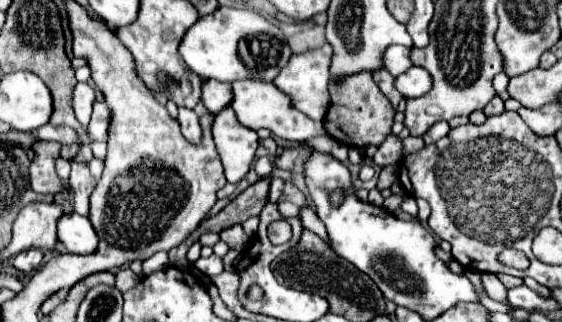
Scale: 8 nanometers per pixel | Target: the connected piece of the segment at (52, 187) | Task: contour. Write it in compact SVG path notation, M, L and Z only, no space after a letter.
M36 143L36 158L29 167L30 187L42 195L56 195L70 189L70 181L64 181L56 175L54 161L60 157L60 143Z

